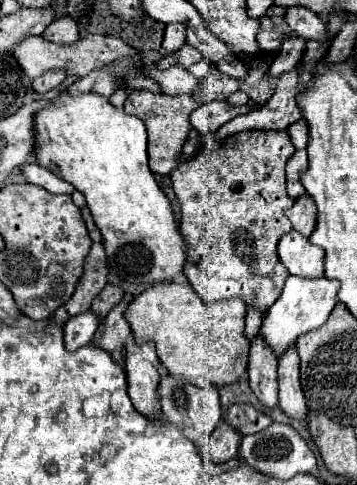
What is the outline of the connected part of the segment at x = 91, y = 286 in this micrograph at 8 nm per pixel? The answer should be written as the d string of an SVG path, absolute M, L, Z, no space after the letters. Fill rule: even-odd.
M93 243L91 251L85 259L85 269L83 269L83 277L79 279L73 297L55 311L53 319L63 325L69 317L85 311L91 307L91 301L97 293L101 293L101 289L107 283L107 255L103 249L103 243Z

